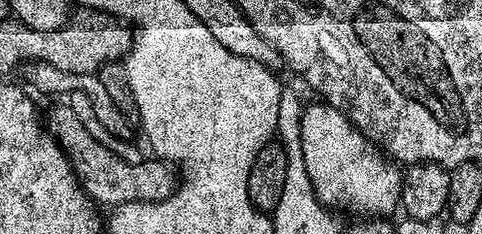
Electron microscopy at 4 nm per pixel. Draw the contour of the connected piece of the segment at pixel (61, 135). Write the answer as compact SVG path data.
M70 107L51 109L48 130L74 166L74 174L78 176L82 190L95 204L107 203L107 208L113 209L128 201L158 203L173 195L176 190L176 171L171 164L157 157L146 157L141 163L130 164L105 142L98 140L95 132L91 129L89 131L85 121Z

